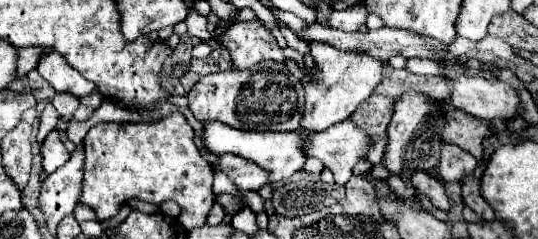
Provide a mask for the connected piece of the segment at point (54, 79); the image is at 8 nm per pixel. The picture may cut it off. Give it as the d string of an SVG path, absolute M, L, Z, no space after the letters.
M45 54L37 66L37 72L57 90L69 92L75 98L85 98L95 92L95 84L87 82L75 68L71 68L59 54Z

